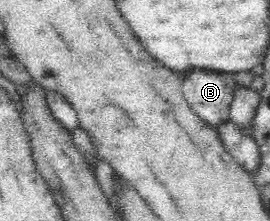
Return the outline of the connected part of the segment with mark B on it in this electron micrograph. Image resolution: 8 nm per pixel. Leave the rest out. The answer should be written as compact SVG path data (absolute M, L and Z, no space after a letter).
M205 69L185 71L182 91L188 105L208 126L230 120L229 104L235 90L234 73Z

